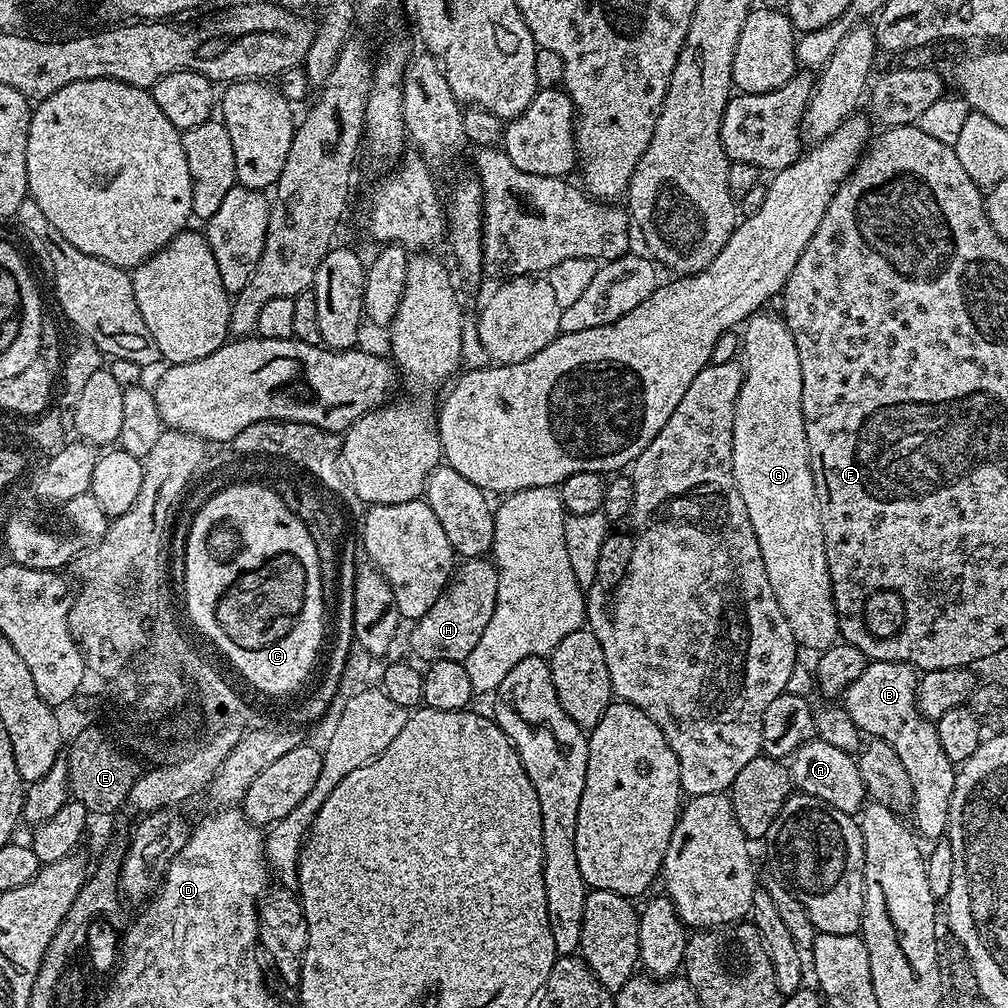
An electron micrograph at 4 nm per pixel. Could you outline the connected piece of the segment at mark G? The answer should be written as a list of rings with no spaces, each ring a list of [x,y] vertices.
[[[753,315],[742,328],[744,381],[734,410],[732,473],[738,494],[742,494],[742,502],[746,502],[746,514],[750,514],[750,526],[754,526],[758,550],[762,550],[766,566],[766,578],[770,578],[778,606],[782,606],[782,614],[786,622],[790,622],[797,645],[801,649],[813,648],[813,653],[819,654],[841,639],[840,616],[834,606],[830,566],[826,562],[826,546],[822,538],[822,518],[802,418],[802,366],[798,362],[794,334],[790,334],[787,322],[779,315],[764,315]]]

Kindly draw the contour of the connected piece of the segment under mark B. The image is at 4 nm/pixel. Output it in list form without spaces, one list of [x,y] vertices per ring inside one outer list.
[[[873,660],[868,663],[866,670],[862,670],[858,678],[854,678],[851,686],[844,689],[842,706],[847,710],[848,717],[859,726],[861,733],[877,740],[884,740],[892,747],[894,754],[898,754],[902,766],[906,766],[906,774],[910,774],[910,786],[914,786],[914,803],[910,814],[912,818],[916,818],[915,831],[925,841],[928,839],[929,842],[936,842],[948,831],[948,811],[950,798],[954,794],[957,769],[950,762],[950,758],[946,758],[942,742],[938,742],[935,723],[920,713],[920,706],[916,701],[917,685],[918,672],[911,664]]]

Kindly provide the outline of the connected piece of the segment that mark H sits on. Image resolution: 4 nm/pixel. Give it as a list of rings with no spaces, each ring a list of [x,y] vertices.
[[[465,559],[455,565],[454,571],[448,585],[438,594],[438,602],[422,614],[422,618],[415,621],[412,632],[412,652],[417,656],[417,661],[431,662],[434,660],[459,660],[463,661],[474,650],[474,645],[478,643],[478,638],[482,638],[482,630],[486,630],[486,622],[494,618],[494,606],[498,598],[498,574],[496,565],[491,559]]]

